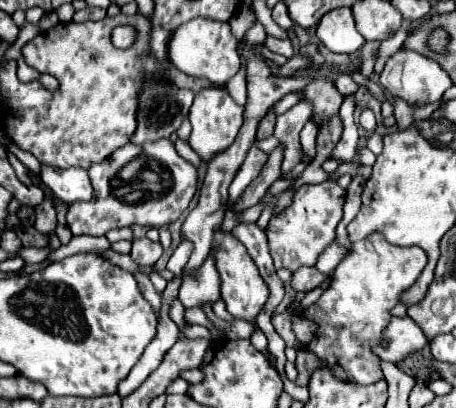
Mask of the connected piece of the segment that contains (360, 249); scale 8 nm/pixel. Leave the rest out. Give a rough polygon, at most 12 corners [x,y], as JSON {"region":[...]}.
{"region":[[353,243],[303,313],[301,349],[337,377],[383,379],[371,353],[423,249]]}

